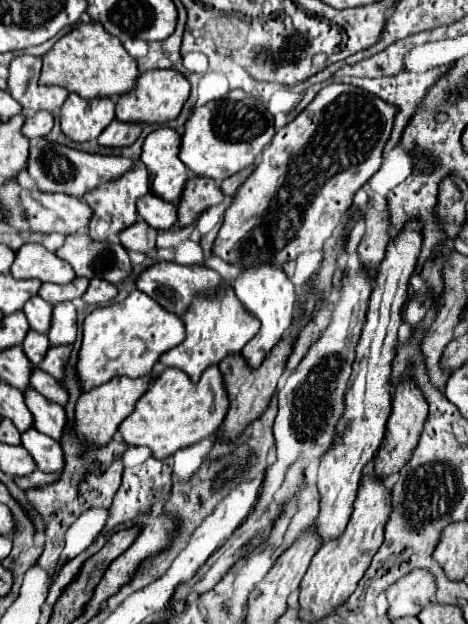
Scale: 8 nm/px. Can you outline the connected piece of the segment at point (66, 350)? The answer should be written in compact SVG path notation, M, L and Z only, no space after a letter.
M50 347L46 359L42 361L42 371L50 373L54 379L62 381L66 373L66 363L70 359L70 347Z

